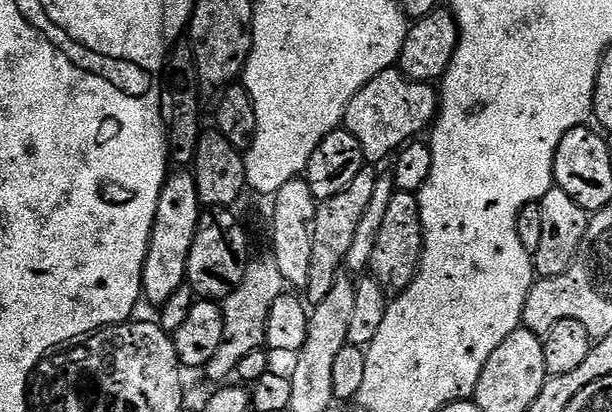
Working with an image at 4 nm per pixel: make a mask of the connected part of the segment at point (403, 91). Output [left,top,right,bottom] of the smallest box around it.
[343,69,438,165]

